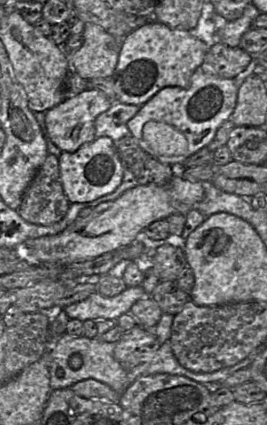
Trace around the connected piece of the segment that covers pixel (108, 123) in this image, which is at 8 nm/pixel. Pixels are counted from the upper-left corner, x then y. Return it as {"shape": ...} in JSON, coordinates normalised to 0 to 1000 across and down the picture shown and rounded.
{"shape":[[[419,235],[416,252],[356,280],[360,325],[401,320],[423,332],[442,332],[487,318],[476,289],[513,268],[524,252]]]}

